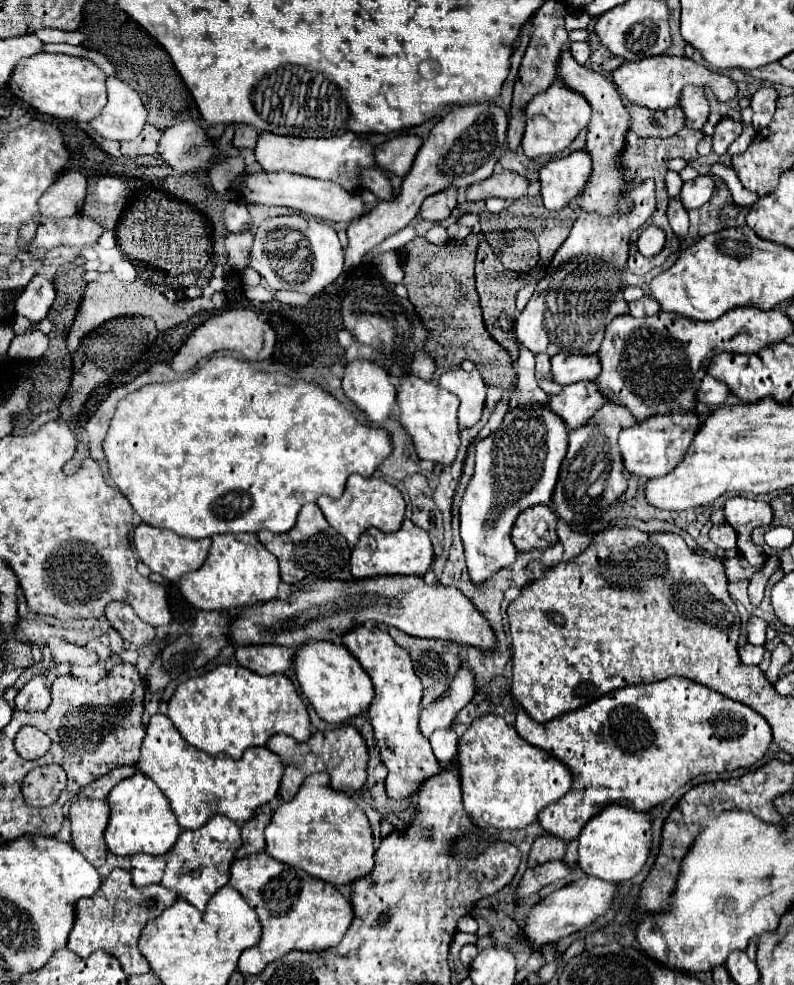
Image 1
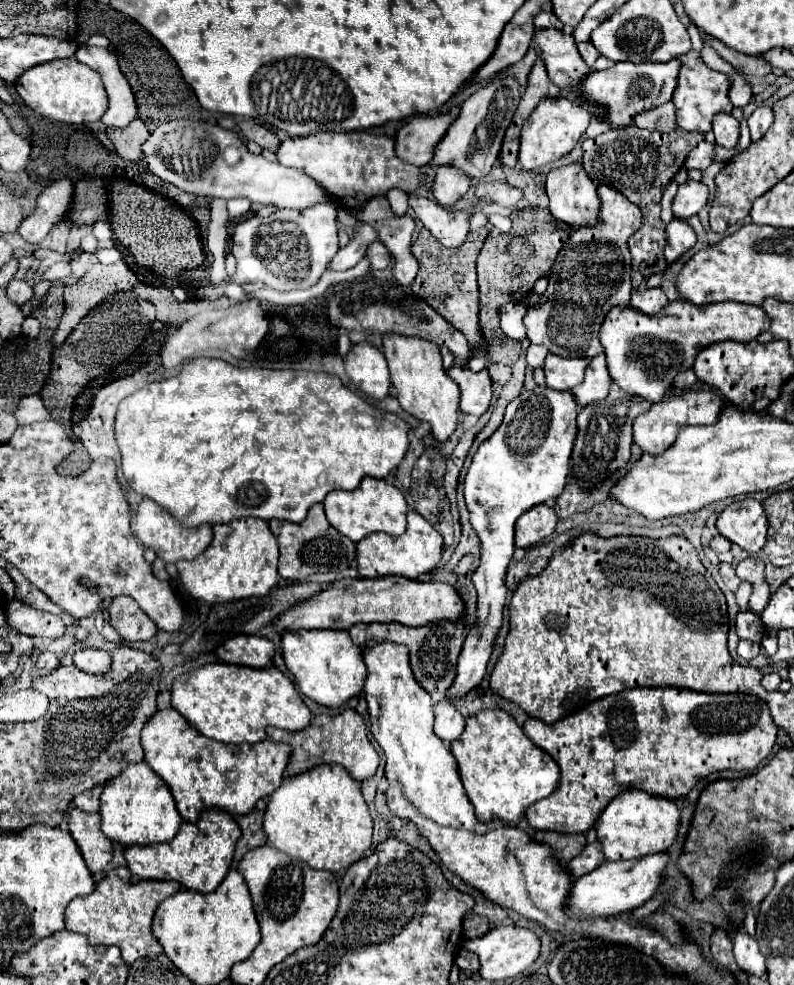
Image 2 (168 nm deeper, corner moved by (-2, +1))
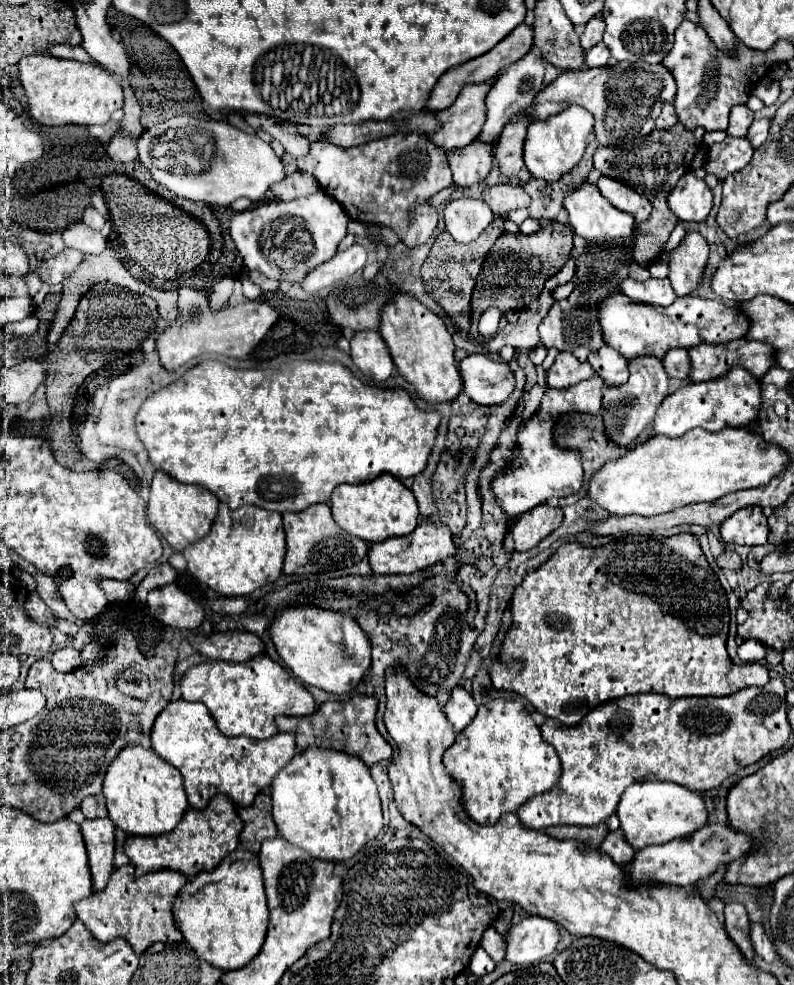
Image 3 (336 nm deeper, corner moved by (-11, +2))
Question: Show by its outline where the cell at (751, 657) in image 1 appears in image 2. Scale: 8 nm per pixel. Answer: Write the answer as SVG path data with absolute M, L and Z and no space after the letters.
M740 641L740 643L738 643L738 655L740 655L742 659L750 661L750 659L754 659L758 653L760 653L760 645L758 645L758 643L752 643L752 641Z

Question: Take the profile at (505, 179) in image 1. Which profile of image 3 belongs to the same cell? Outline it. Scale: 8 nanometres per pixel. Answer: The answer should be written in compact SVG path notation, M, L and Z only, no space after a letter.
M497 184L491 188L485 188L483 200L489 204L495 216L505 218L507 212L517 210L517 208L527 208L531 198L529 194L517 186L517 184Z

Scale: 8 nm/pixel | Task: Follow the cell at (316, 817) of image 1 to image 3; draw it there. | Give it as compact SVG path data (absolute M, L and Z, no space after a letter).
M319 746L299 750L271 782L271 804L279 834L321 860L349 860L383 828L381 800L369 766L343 750Z

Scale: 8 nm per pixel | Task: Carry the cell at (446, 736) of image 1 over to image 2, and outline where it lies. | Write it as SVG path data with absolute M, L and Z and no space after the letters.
M440 701L434 705L434 713L436 713L436 721L434 721L434 733L436 737L440 737L446 745L450 745L452 741L456 741L462 731L464 731L464 717L460 715L460 711L448 703L448 701Z

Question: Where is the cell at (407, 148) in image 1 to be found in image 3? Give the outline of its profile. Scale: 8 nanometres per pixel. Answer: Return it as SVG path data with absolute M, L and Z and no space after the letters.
M495 78L483 84L463 86L455 104L435 114L443 126L429 138L435 144L441 144L443 150L463 148L469 142L473 142L485 124L485 118L487 118L485 98L493 84L495 84Z

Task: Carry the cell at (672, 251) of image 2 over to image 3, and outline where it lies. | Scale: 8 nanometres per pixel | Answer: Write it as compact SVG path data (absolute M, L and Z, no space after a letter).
M699 232L685 234L679 248L669 254L669 280L677 296L687 296L697 290L703 280L707 256L709 246Z

